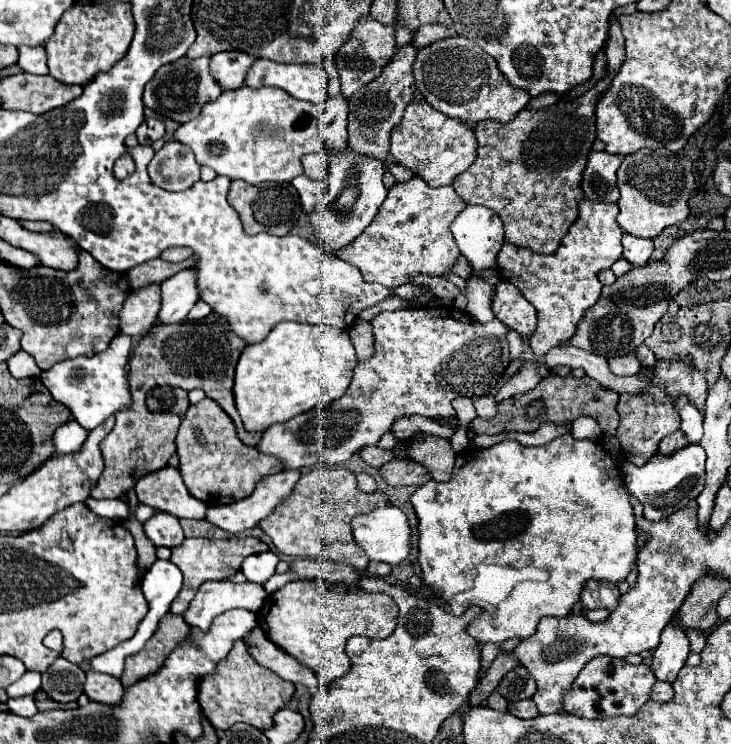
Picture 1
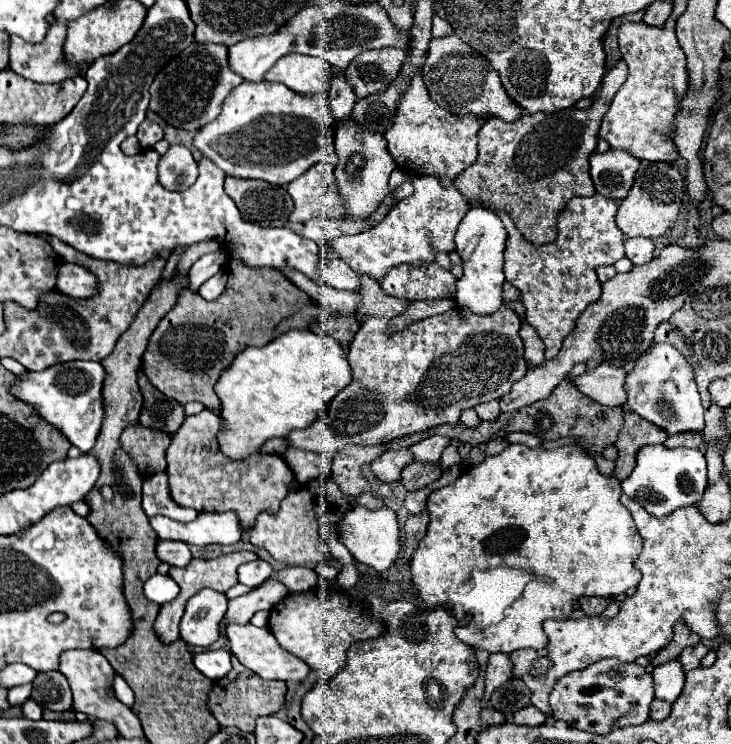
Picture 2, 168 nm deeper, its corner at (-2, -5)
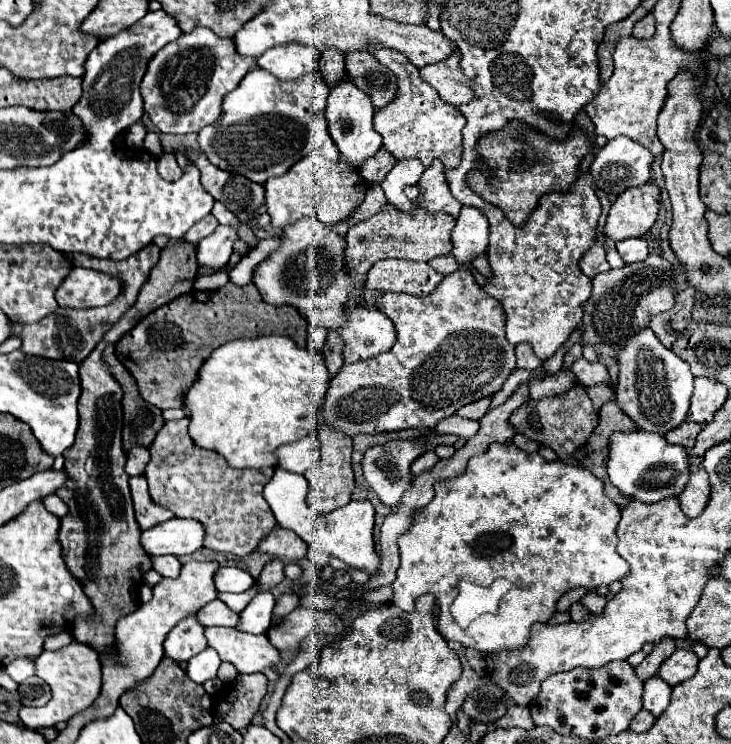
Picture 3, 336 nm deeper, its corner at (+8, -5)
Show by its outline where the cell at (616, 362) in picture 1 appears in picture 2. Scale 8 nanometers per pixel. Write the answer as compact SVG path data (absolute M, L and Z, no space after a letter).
M600 364L598 368L574 378L574 384L578 386L578 390L584 390L584 394L596 400L598 404L622 406L626 402L626 392L622 388L626 374L628 372L624 368Z

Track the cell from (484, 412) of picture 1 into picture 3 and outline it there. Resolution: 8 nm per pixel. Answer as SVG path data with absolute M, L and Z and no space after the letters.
M482 398L482 400L476 400L476 402L472 402L472 404L462 406L456 414L458 414L458 416L462 416L462 418L480 420L480 418L488 412L488 406L490 406L490 398Z

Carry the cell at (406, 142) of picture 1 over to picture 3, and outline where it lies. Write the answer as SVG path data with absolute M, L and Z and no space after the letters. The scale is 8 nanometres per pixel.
M366 46L366 50L398 76L398 94L394 102L388 108L376 110L374 116L374 126L382 134L384 148L396 160L418 158L424 166L430 166L434 158L440 158L446 170L458 166L462 156L462 128L466 124L462 112L456 106L442 102L438 92L430 84L422 82L420 70L402 52L382 46Z

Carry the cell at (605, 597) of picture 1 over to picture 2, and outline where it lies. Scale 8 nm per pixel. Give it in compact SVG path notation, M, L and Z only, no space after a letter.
M592 596L592 598L580 598L580 608L586 616L600 616L606 606L612 602L612 598L604 598L604 596Z

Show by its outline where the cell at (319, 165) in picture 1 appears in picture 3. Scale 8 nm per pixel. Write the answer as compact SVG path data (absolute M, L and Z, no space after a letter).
M310 154L298 160L286 174L270 178L264 184L266 210L272 218L274 230L280 230L282 226L304 216L318 216L324 224L338 224L354 214L354 210L364 202L370 186L372 184L360 174L360 170L348 166L344 160L326 160Z

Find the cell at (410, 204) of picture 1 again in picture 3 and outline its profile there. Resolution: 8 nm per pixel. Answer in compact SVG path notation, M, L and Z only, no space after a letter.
M438 158L430 164L430 168L426 168L418 186L422 190L420 198L416 200L420 208L430 212L446 212L446 214L452 214L454 218L460 214L462 204L450 194L450 188L444 176L444 164Z

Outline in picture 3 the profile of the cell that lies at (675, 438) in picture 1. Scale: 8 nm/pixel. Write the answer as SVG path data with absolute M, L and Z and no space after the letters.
M684 422L684 424L680 424L678 428L670 430L670 432L666 434L666 440L668 440L670 444L680 444L680 446L684 446L686 450L690 450L690 448L694 446L696 436L700 434L700 430L702 430L700 424L696 424L696 422Z

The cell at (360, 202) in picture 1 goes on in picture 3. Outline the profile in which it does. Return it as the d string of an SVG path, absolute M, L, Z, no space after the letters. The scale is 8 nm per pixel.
M348 74L330 88L330 96L328 96L328 106L326 106L326 118L328 118L328 130L330 136L334 138L338 150L340 150L340 158L346 160L348 164L352 164L354 168L360 168L360 164L372 156L376 156L376 152L382 146L382 136L374 130L374 106L368 94L364 94L350 78Z

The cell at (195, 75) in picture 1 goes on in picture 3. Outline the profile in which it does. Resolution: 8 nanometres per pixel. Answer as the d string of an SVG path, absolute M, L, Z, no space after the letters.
M196 26L192 32L180 34L174 42L158 50L148 62L148 70L140 82L144 110L160 132L200 132L218 120L224 96L234 90L254 66L256 58L238 54L232 38L220 38L210 28Z

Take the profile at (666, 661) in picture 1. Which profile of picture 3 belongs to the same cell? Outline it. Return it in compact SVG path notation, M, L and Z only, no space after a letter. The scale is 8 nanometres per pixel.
M654 676L654 678L650 678L650 680L644 682L642 704L644 704L644 708L646 708L652 716L658 718L658 716L668 708L670 694L672 694L672 688L670 688L668 684L664 684L662 678Z

